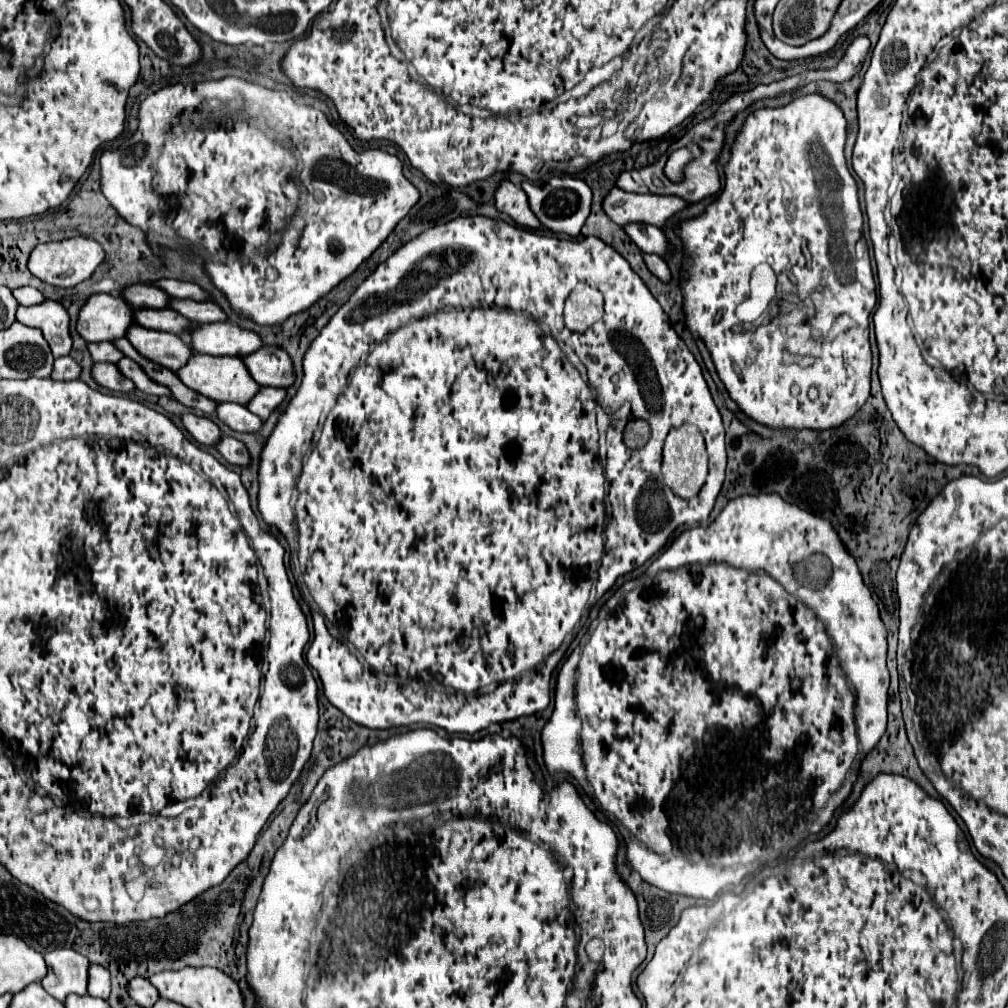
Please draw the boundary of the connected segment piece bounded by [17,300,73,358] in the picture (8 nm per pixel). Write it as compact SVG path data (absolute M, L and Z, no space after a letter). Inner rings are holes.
M45 300L39 306L21 306L17 310L17 320L25 326L41 328L55 358L67 356L71 352L73 338L69 332L69 312L61 302Z

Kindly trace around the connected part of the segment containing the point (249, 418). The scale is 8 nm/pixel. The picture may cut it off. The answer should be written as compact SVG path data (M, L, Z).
M233 402L219 404L217 416L223 424L227 424L235 432L259 432L263 426L263 420L257 414L249 412L245 406L233 404Z

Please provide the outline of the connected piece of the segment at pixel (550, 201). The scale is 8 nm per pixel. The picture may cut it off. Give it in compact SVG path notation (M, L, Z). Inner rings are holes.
M563 176L563 178L551 178L549 182L545 182L541 186L535 186L531 182L523 182L523 190L529 198L531 210L541 220L543 226L547 226L553 232L563 232L569 236L577 236L581 232L581 228L591 212L591 200L593 200L593 192L583 180Z

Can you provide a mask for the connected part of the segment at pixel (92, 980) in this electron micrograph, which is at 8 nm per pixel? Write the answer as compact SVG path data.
M91 964L89 966L89 994L107 1000L109 992L111 992L109 970L99 966L99 964Z

